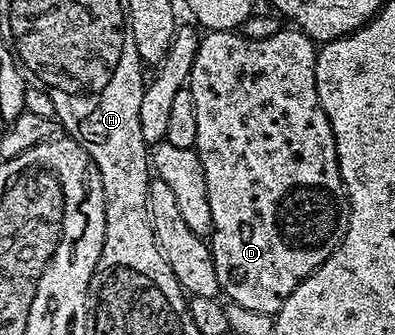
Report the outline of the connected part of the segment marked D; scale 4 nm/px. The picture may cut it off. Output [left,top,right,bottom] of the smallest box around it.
[149,27,349,315]

